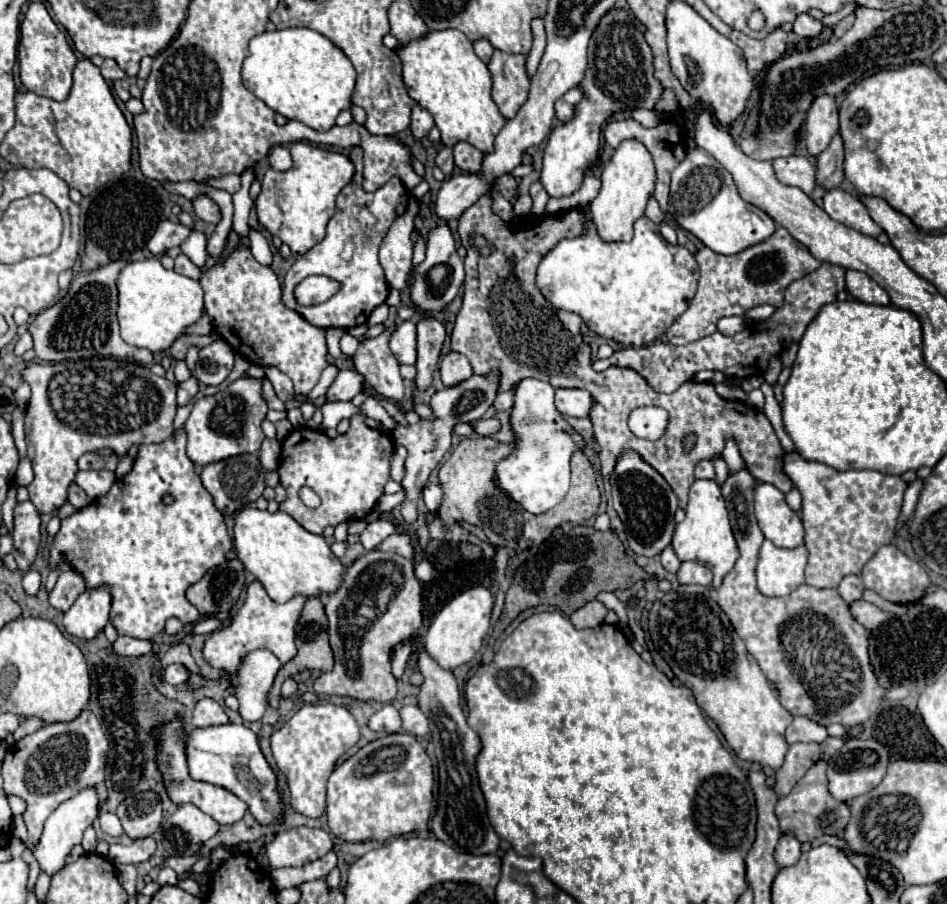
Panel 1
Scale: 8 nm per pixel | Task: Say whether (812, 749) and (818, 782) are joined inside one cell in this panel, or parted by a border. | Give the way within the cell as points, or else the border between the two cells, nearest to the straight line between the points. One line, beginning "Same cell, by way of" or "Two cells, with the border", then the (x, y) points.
Two cells, with the border (779, 798), (789, 795), (790, 791), (796, 786), (796, 783), (808, 772), (808, 769), (820, 760)

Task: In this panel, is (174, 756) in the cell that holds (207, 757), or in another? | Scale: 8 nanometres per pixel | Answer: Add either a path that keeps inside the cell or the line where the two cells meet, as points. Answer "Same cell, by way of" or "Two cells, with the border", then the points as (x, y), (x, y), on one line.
Two cells, with the border (189, 732), (185, 756), (188, 760), (192, 779), (224, 787), (230, 793), (234, 793), (236, 797), (242, 799), (248, 806), (248, 811)

